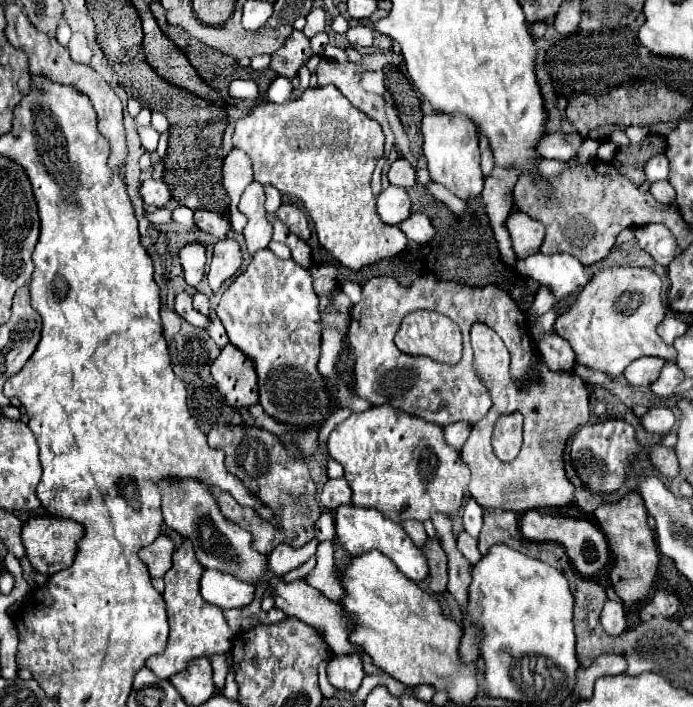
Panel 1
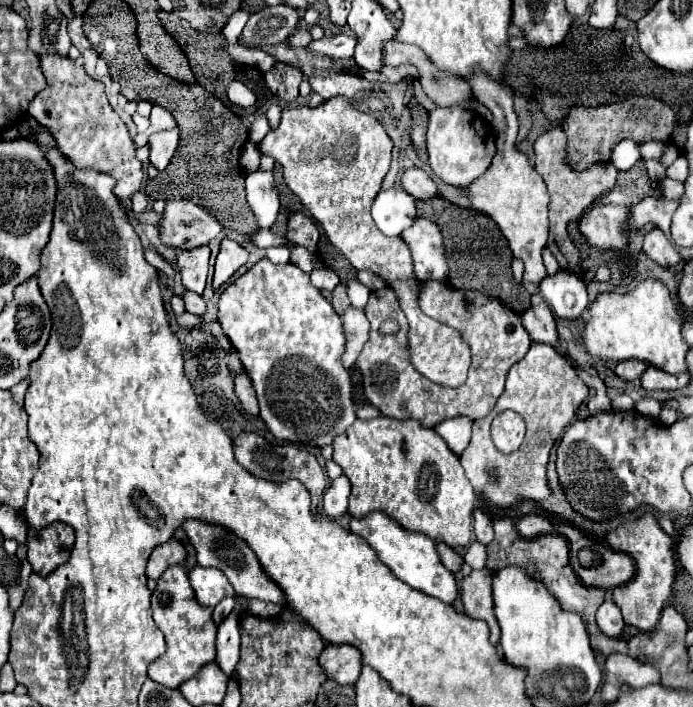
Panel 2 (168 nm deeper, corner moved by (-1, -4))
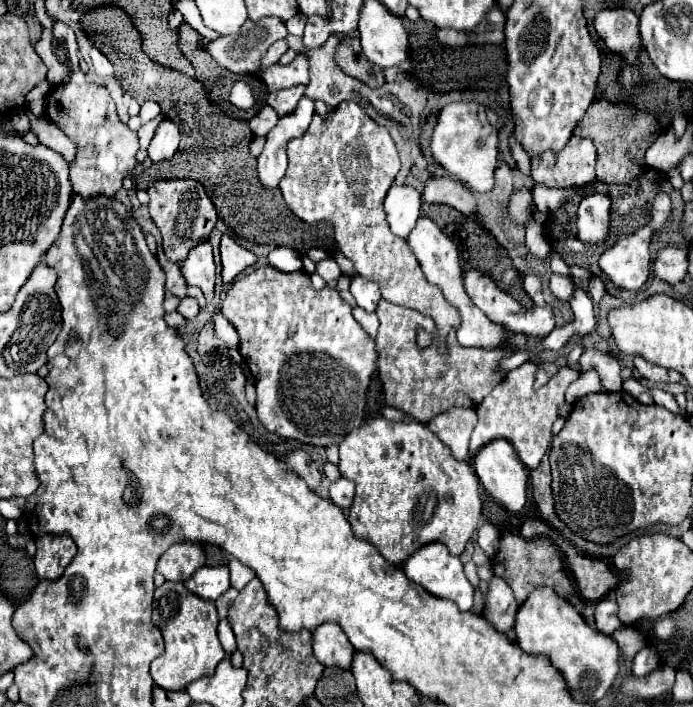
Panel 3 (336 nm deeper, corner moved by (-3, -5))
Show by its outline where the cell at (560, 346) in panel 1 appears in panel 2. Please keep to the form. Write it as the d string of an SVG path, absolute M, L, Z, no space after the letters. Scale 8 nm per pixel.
M542 302L538 306L528 308L522 314L522 324L528 330L530 338L540 344L556 346L558 344L558 332L556 332L556 320L550 312L550 308Z

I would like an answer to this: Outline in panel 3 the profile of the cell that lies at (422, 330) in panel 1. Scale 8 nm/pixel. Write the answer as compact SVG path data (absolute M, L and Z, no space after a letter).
M344 101L326 121L314 115L304 137L288 143L288 169L280 191L302 221L330 223L340 253L354 263L356 273L378 281L384 299L432 317L444 341L450 329L460 329L460 313L444 301L440 287L424 279L406 239L392 235L384 219L382 203L398 171L400 157L388 129L372 121L358 103Z

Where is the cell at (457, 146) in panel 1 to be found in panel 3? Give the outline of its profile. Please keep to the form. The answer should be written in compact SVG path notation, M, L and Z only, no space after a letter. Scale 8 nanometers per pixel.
M476 101L448 103L440 115L432 135L434 159L470 191L490 191L494 187L494 171L498 161L498 129L488 121L486 107Z

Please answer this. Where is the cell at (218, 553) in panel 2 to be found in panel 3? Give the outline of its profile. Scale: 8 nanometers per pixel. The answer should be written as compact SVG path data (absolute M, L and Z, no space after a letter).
M224 553L224 557L228 559L228 567L230 567L230 575L232 575L232 577L230 577L230 585L232 585L234 589L244 589L244 587L248 585L248 581L256 577L254 571L248 569L248 567L244 567L238 559L234 559L234 557L230 557L230 555L226 555L226 553Z

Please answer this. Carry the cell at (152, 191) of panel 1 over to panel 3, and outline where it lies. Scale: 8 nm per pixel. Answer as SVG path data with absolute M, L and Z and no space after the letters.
M76 71L72 73L68 83L56 87L56 91L50 93L46 115L78 147L76 161L70 167L72 193L84 199L90 199L96 195L114 197L114 193L122 187L122 179L130 175L136 167L134 155L138 151L138 139L136 139L136 133L130 131L126 123L118 119L118 113L108 89L88 81L82 71Z

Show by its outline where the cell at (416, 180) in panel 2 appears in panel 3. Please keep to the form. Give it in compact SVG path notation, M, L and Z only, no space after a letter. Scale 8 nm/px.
M432 177L426 183L422 199L426 203L450 205L456 211L464 213L466 217L472 217L474 221L478 221L478 205L476 205L474 195L470 193L468 187L464 187L462 183L458 183L450 177Z

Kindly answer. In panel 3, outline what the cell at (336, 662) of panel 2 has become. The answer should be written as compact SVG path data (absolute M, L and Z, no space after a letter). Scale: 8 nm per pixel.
M322 623L312 631L312 647L316 659L326 667L348 669L354 657L354 647L338 623Z

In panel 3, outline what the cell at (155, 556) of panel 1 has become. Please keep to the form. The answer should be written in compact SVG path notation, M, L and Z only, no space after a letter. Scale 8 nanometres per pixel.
M176 543L160 557L158 571L168 581L186 581L202 565L206 565L206 553L200 545Z

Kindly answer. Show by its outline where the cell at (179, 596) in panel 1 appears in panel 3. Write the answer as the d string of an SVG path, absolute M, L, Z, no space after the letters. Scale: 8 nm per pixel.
M166 581L162 587L154 591L154 605L152 605L152 623L162 631L166 641L166 651L150 665L150 675L154 685L166 691L184 691L192 681L212 675L216 665L226 657L218 635L218 613L214 603L208 599L200 599L184 589L184 583Z

